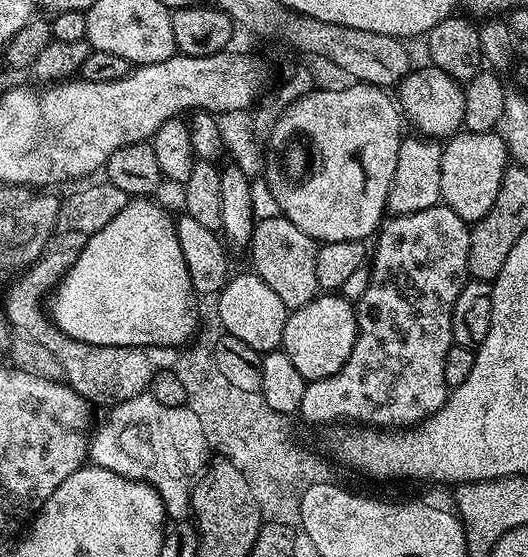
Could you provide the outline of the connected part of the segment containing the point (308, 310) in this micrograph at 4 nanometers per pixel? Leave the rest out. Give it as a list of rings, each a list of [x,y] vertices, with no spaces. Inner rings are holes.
[[[320,293],[315,299],[295,308],[289,314],[286,329],[282,333],[282,350],[286,353],[286,357],[290,357],[290,361],[294,361],[298,373],[302,373],[305,381],[311,381],[338,373],[338,369],[342,369],[342,365],[346,365],[346,357],[350,357],[355,340],[356,308],[354,303],[340,293]]]

